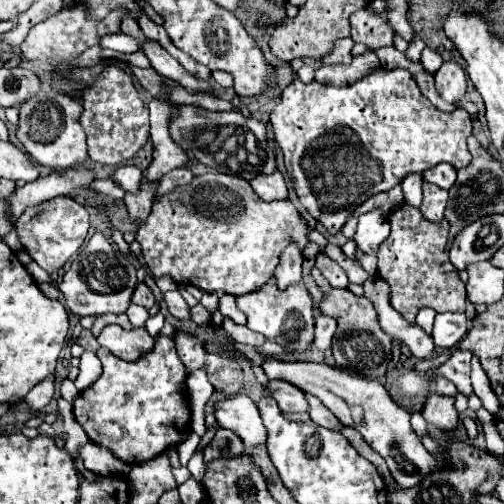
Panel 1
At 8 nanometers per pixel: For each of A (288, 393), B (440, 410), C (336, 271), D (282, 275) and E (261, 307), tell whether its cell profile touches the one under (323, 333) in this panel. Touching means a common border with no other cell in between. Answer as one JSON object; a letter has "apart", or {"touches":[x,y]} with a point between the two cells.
{"A":"apart","B":"apart","C":"apart","D":"apart","E":{"touches":[313,331]}}

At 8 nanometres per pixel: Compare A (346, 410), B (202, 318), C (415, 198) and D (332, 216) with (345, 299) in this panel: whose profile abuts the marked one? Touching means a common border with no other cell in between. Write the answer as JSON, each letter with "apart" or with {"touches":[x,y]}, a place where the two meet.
{"A":{"touches":[357,375]},"B":"apart","C":"apart","D":"apart"}

